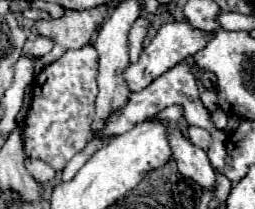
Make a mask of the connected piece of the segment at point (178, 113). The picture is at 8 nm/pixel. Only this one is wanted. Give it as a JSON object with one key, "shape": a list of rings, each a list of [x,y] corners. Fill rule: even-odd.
{"shape":[[[171,105],[165,111],[161,111],[159,115],[155,115],[155,119],[169,119],[173,123],[181,123],[183,121],[183,109],[177,109],[177,105]]]}

